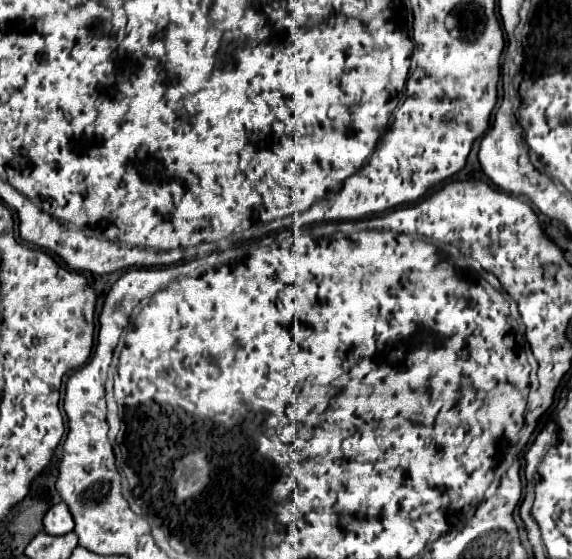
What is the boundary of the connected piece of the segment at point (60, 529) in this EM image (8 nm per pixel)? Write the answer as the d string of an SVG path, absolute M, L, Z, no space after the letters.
M64 502L52 506L44 516L44 532L50 536L62 536L74 528L74 522L70 518L70 510Z

